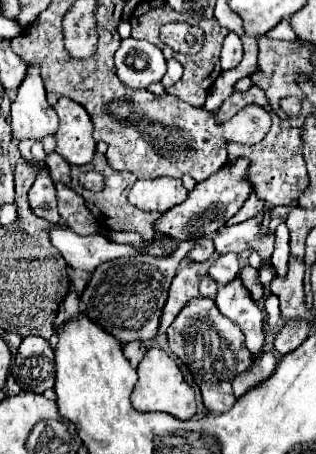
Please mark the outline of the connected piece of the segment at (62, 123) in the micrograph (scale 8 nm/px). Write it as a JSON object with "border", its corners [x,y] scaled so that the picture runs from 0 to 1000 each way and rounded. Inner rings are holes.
{"border":[[[187,216],[168,233],[187,256],[180,282],[180,335],[237,366],[269,366],[294,352],[301,308],[294,308],[294,269],[269,238],[218,216]]]}

